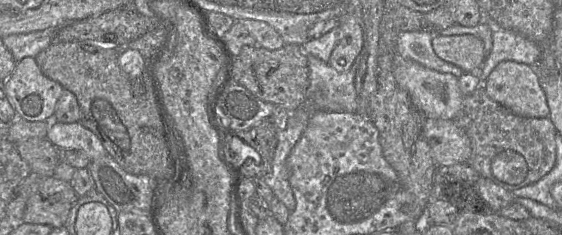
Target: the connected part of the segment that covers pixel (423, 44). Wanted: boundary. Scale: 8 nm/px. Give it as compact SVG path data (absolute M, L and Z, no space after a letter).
M413 31L401 32L397 38L397 55L399 58L413 60L424 67L441 73L450 73L460 78L465 72L442 59L433 50L432 40L438 32Z

